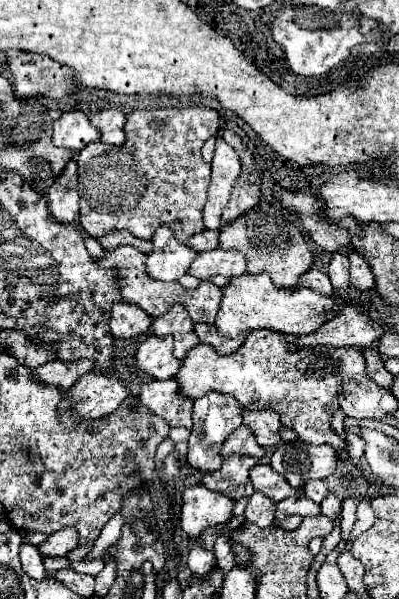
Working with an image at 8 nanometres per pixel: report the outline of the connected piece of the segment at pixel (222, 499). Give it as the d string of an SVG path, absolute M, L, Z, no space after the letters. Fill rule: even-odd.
M193 485L183 491L181 529L195 539L205 527L227 523L231 519L233 505L233 499L209 491L205 485Z

